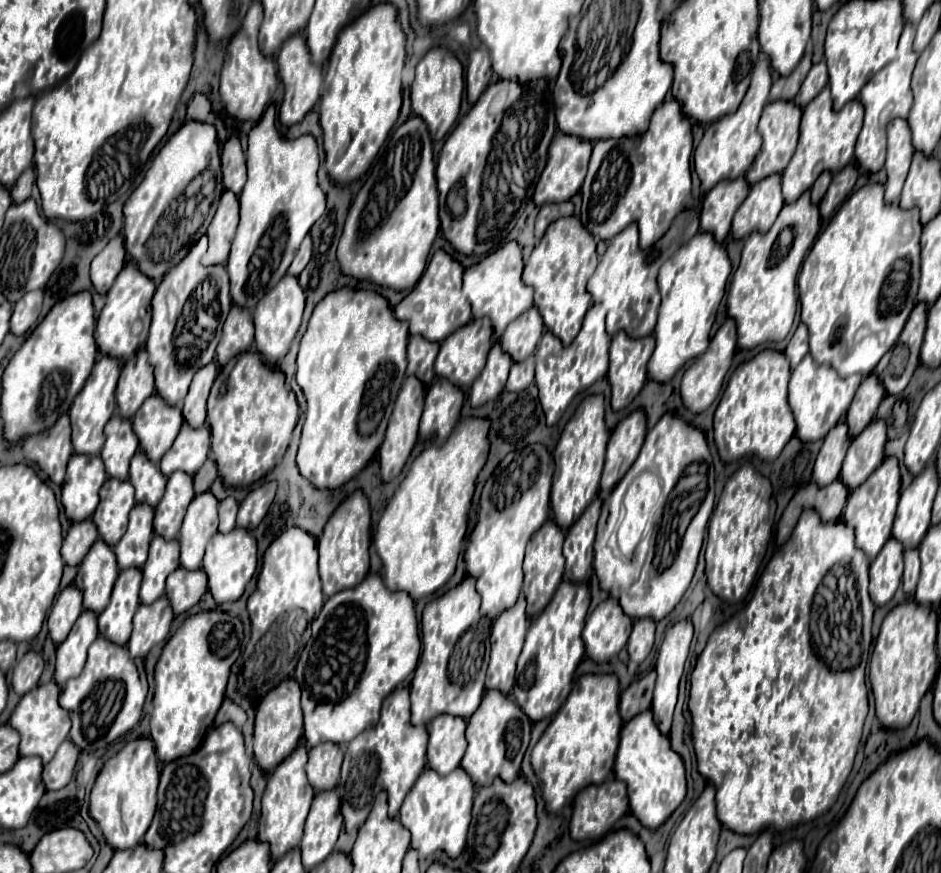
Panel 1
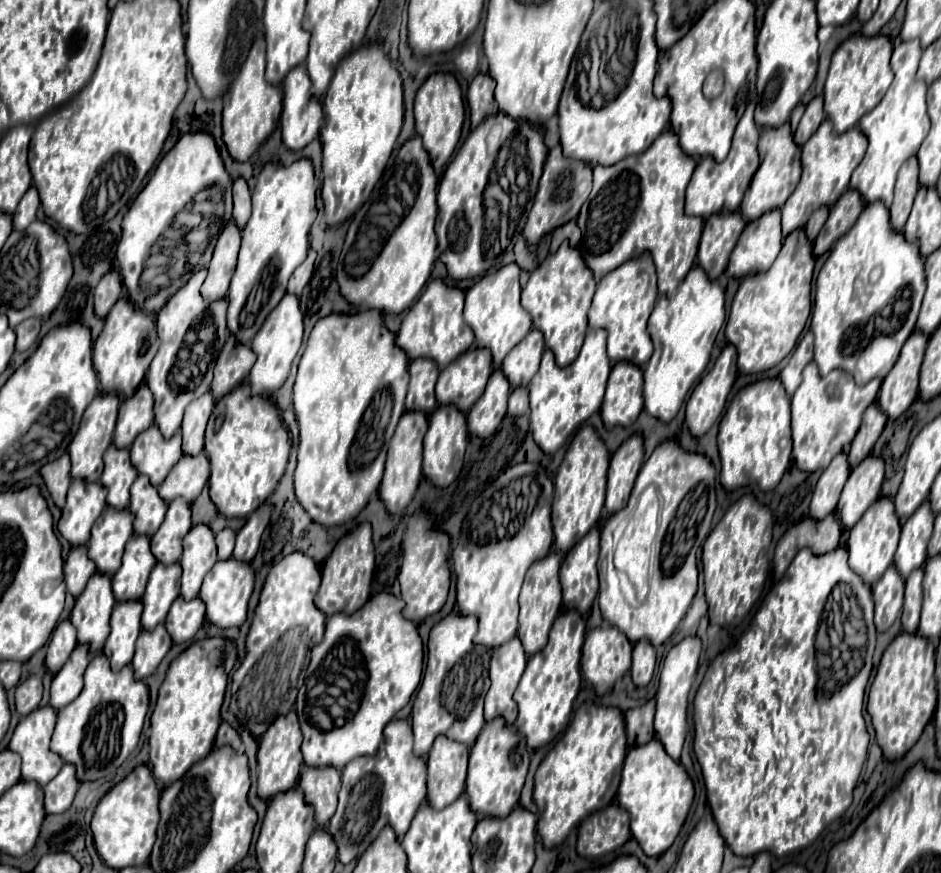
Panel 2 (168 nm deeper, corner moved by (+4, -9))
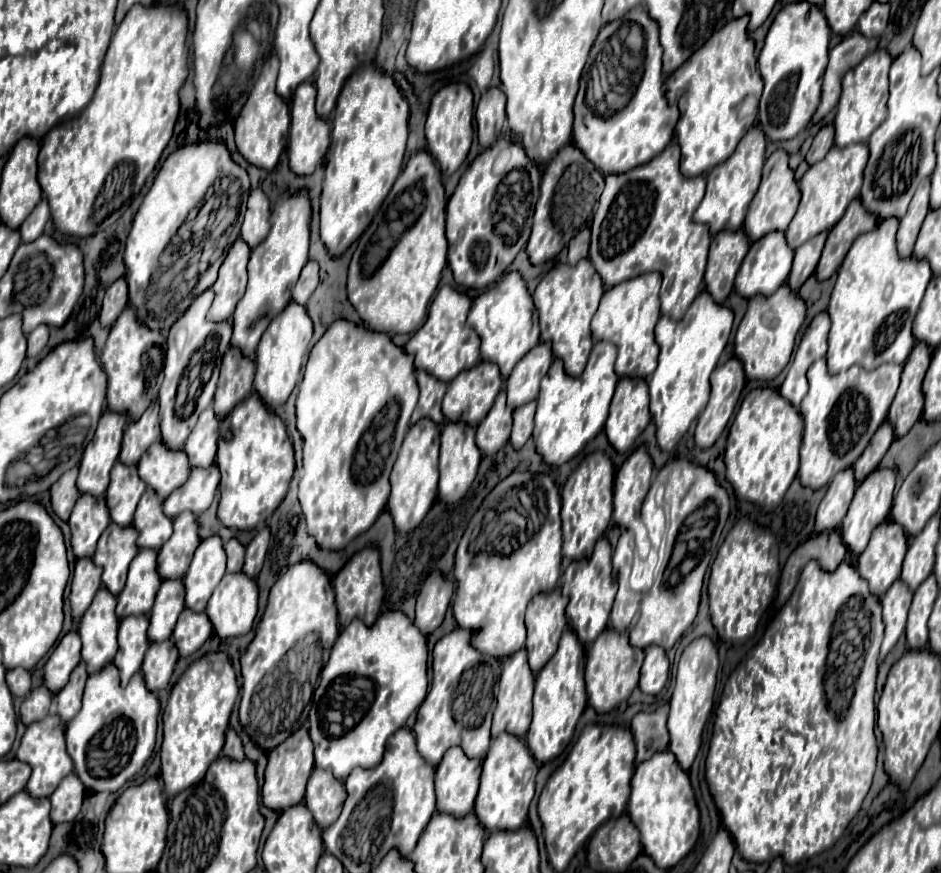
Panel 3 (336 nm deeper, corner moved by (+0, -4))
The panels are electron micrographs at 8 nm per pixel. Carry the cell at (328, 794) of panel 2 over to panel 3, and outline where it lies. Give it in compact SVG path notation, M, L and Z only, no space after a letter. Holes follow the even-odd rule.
M315 768L311 772L305 792L305 804L321 828L331 826L339 818L345 800L347 792L339 778L335 778L329 770Z

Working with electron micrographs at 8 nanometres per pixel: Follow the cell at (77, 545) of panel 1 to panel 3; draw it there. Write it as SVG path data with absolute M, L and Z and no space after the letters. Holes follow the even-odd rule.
M79 558L73 570L71 596L69 596L75 620L83 616L83 612L89 608L99 588L101 588L101 568L95 566L91 558Z

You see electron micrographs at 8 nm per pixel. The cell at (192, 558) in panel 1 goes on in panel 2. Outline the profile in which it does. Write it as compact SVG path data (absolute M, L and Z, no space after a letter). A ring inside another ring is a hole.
M207 525L193 527L183 539L183 577L181 577L181 597L191 601L199 595L201 583L211 567L217 563L215 535Z

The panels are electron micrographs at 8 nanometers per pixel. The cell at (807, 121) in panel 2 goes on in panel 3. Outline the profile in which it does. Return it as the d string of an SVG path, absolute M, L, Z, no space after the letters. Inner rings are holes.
M823 124L817 134L813 136L811 148L805 154L807 164L815 164L819 160L823 160L823 156L827 154L827 150L833 146L833 126L831 124Z

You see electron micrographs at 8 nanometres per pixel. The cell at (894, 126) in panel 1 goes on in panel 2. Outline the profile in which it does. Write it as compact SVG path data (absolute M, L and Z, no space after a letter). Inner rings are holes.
M909 159L897 179L897 187L895 187L895 199L891 205L891 227L895 233L901 233L907 217L911 213L915 195L919 189L919 167L917 167L917 159Z

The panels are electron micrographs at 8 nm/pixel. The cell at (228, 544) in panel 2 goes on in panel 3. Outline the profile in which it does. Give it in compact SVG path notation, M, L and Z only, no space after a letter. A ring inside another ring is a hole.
M231 538L225 542L225 552L227 552L227 572L237 572L243 568L243 556L245 548L237 538Z

